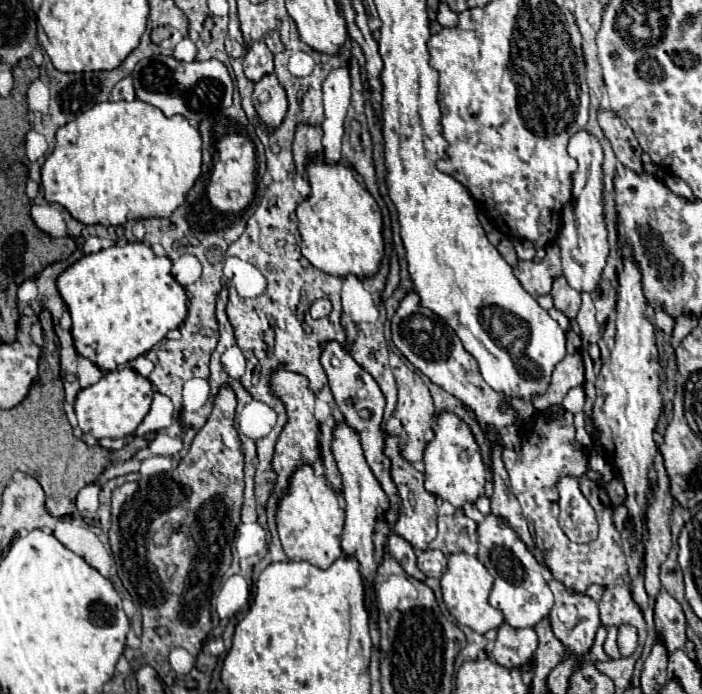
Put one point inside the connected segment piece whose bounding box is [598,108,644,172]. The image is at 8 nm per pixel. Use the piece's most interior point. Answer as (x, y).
(625, 145)

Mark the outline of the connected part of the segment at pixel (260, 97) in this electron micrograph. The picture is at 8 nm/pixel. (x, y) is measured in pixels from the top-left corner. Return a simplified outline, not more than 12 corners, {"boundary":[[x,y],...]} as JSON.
{"boundary":[[268,74],[252,98],[258,116],[274,132],[288,110],[286,90]]}

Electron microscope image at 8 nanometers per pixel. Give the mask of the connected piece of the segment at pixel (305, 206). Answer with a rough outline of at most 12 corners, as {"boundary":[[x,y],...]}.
{"boundary":[[306,164],[302,254],[364,278],[384,252],[382,214],[350,166]]}

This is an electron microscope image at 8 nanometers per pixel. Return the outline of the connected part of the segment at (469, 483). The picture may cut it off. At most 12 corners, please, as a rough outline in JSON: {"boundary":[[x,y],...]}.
{"boundary":[[438,416],[424,452],[426,490],[454,508],[484,494],[470,428]]}

